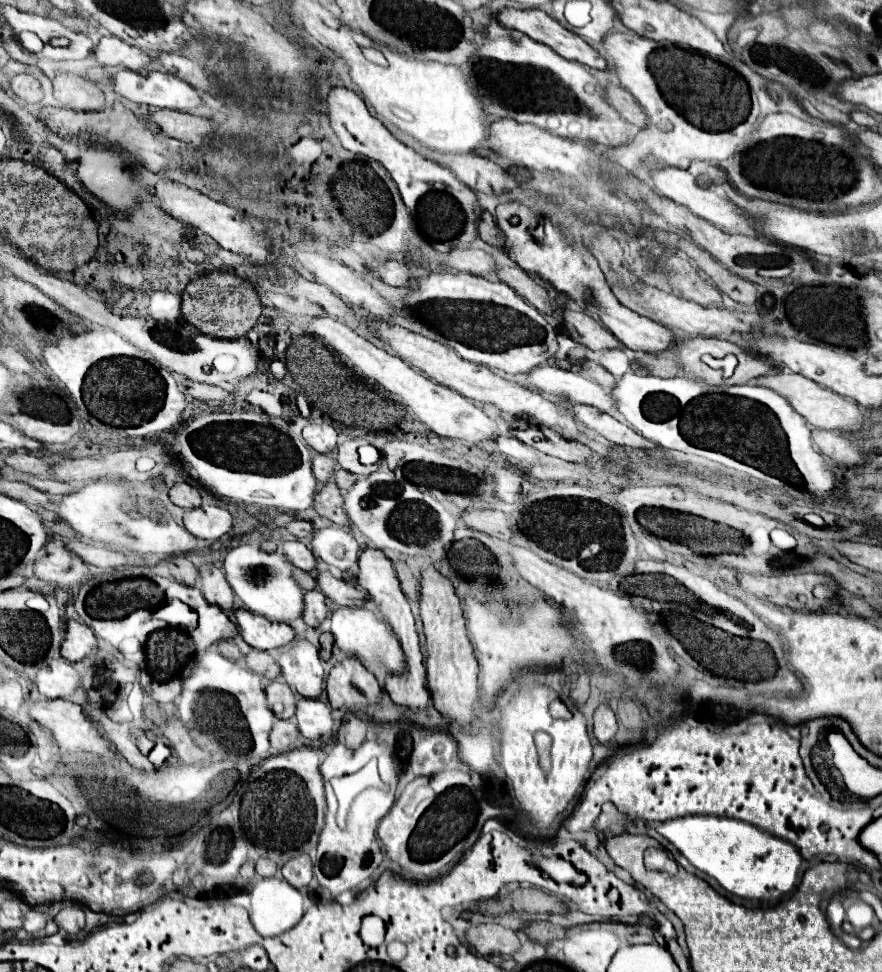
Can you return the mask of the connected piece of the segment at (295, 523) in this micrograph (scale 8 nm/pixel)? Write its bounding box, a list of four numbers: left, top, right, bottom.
[286,519,312,539]

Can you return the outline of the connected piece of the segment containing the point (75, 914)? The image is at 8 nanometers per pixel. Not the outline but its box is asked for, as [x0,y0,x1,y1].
[48,902,84,933]

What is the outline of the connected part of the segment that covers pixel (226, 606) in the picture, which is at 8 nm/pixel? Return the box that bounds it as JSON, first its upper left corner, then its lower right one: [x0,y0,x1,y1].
[198,565,236,611]

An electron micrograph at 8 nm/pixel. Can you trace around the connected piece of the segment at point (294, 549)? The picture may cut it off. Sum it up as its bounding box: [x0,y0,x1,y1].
[282,541,316,571]

